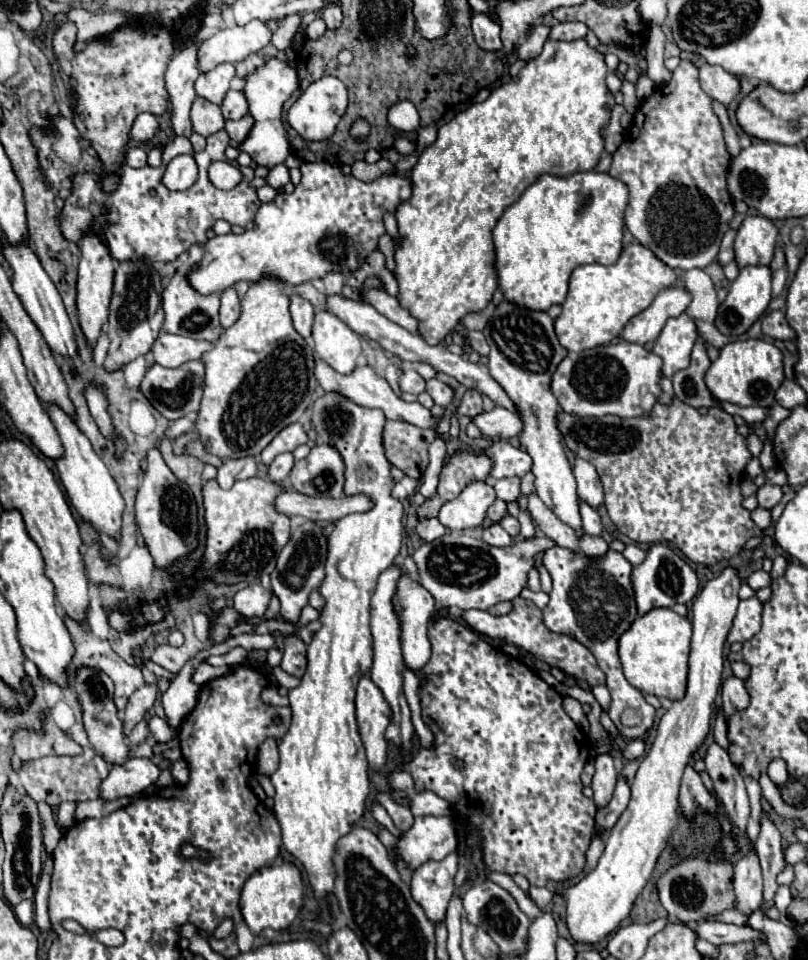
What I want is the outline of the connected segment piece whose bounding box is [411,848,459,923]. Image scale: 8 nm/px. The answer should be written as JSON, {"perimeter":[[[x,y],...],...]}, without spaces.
{"perimeter":[[[457,848],[443,861],[425,861],[413,871],[411,895],[433,923],[445,919],[447,903],[455,889],[453,875],[458,869],[458,852]]]}

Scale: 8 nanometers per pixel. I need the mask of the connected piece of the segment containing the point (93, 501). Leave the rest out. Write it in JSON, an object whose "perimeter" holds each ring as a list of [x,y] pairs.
{"perimeter":[[[49,405],[47,411],[49,411],[49,417],[63,441],[63,447],[65,447],[65,455],[57,461],[57,469],[59,469],[59,475],[61,475],[61,481],[65,485],[71,505],[81,515],[81,519],[91,523],[91,527],[97,529],[101,535],[107,535],[111,539],[119,539],[121,537],[121,515],[125,509],[125,501],[115,485],[115,479],[107,471],[101,457],[93,451],[89,439],[73,423],[73,419],[69,415],[65,415],[55,405]]]}

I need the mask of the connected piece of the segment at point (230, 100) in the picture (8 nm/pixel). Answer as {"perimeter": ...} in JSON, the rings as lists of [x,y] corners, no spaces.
{"perimeter":[[[229,91],[221,103],[221,111],[225,119],[241,119],[249,113],[247,97],[243,91]]]}

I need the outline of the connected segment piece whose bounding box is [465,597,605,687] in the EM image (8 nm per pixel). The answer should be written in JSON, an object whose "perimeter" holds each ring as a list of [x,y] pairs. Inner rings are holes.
{"perimeter":[[[515,597],[513,599],[513,611],[509,611],[507,615],[503,617],[493,617],[489,615],[487,611],[467,611],[465,613],[465,621],[479,633],[485,633],[489,637],[499,637],[503,641],[509,641],[525,651],[529,651],[531,655],[535,655],[537,659],[549,663],[551,667],[557,667],[569,675],[573,675],[575,679],[583,679],[587,681],[591,687],[595,685],[603,685],[605,683],[605,673],[599,669],[595,657],[591,655],[591,651],[583,645],[579,645],[573,637],[567,637],[567,635],[557,635],[557,633],[551,633],[545,623],[543,623],[543,615],[541,615],[541,609],[535,607],[533,601],[527,601],[527,599],[521,599],[521,597]]]}

